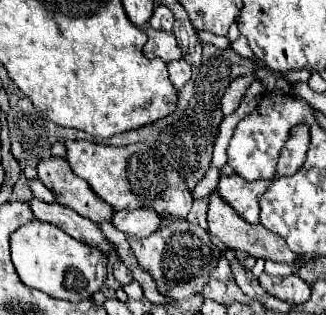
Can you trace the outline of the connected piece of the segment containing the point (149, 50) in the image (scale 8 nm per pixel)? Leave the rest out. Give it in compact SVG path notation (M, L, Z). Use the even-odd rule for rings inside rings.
M147 29L147 43L145 43L145 57L159 57L165 63L177 61L181 59L181 49L175 41L173 33L165 33L165 31L155 31L155 29Z

